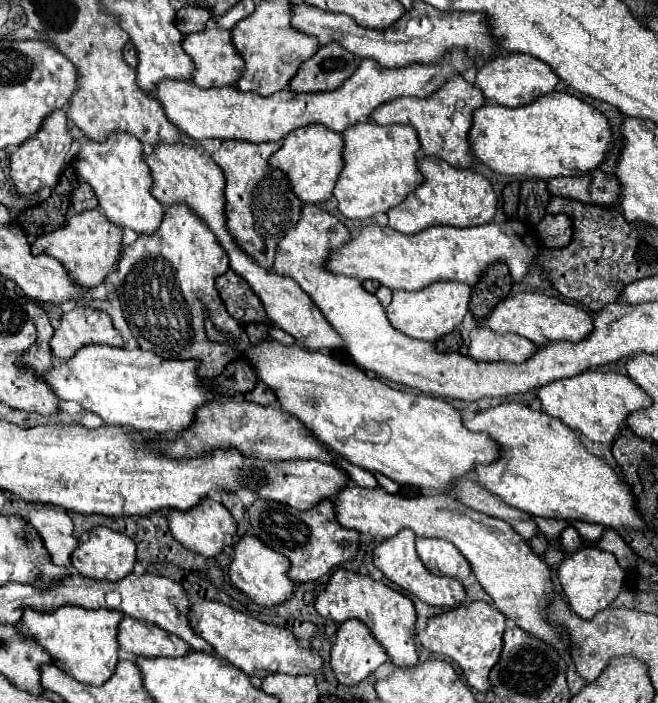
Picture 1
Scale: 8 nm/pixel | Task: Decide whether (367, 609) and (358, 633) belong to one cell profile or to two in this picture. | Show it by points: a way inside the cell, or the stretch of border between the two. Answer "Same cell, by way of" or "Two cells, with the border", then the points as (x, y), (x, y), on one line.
Two cells, with the border (338, 625), (351, 619), (363, 622), (372, 633), (372, 636), (383, 646), (383, 649), (389, 656), (389, 662)

